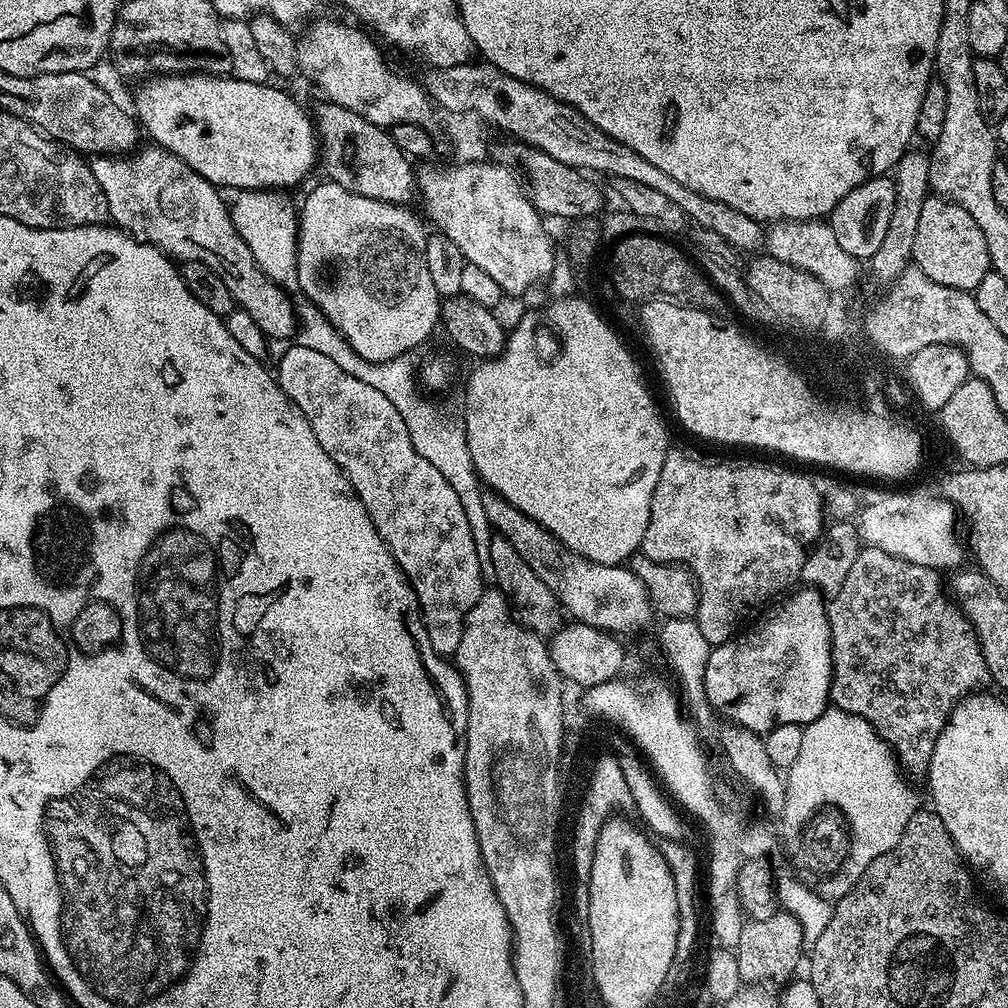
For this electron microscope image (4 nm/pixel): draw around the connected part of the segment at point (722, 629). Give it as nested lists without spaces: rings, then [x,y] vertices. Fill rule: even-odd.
[[[673,447],[662,462],[662,474],[658,474],[658,486],[654,486],[654,498],[650,502],[650,522],[640,543],[640,552],[646,558],[663,564],[678,564],[692,573],[698,585],[698,623],[709,646],[724,644],[737,635],[740,623],[751,614],[752,608],[767,602],[779,592],[787,593],[792,583],[800,580],[800,571],[806,562],[813,544],[820,539],[826,527],[825,497],[816,489],[816,484],[800,472],[779,468],[776,464],[755,464],[752,460],[703,460],[692,452],[683,452]]]

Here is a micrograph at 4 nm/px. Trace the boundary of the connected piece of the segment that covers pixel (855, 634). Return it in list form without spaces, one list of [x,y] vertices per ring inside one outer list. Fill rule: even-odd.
[[[869,546],[861,547],[858,558],[854,558],[854,567],[850,574],[846,574],[846,582],[842,582],[842,590],[838,590],[836,595],[827,601],[828,621],[832,631],[832,690],[830,700],[835,707],[849,712],[855,716],[860,716],[866,722],[870,722],[881,738],[892,747],[896,754],[896,759],[909,773],[927,773],[928,763],[932,757],[934,746],[940,737],[940,731],[946,726],[948,715],[954,711],[957,704],[965,696],[975,693],[985,683],[989,683],[988,667],[980,653],[980,643],[976,637],[976,631],[969,624],[963,612],[950,599],[949,593],[940,585],[941,573],[935,568],[915,565],[914,562],[903,560],[890,554],[886,550]]]

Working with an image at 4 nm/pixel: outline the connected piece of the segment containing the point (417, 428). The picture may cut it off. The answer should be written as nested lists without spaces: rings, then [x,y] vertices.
[[[312,306],[305,307],[305,309],[298,320],[298,343],[302,346],[310,346],[310,350],[318,350],[318,354],[326,354],[326,358],[330,358],[336,365],[342,366],[342,370],[346,370],[346,374],[354,374],[354,378],[362,378],[362,382],[366,382],[366,386],[374,386],[378,390],[382,390],[382,394],[388,392],[386,398],[392,396],[390,402],[400,400],[398,414],[404,416],[406,430],[410,430],[410,442],[414,442],[414,450],[418,450],[418,454],[422,454],[422,458],[426,458],[426,462],[435,466],[438,474],[442,474],[442,478],[446,478],[446,482],[450,482],[454,494],[458,494],[458,498],[462,502],[462,510],[466,510],[466,518],[470,521],[470,534],[474,538],[474,546],[478,550],[481,565],[490,565],[490,542],[494,529],[486,518],[486,510],[482,510],[482,498],[480,497],[482,488],[476,475],[476,468],[472,465],[463,423],[456,421],[455,424],[454,421],[447,420],[442,413],[431,412],[424,405],[423,398],[416,396],[418,372],[414,364],[412,368],[407,355],[387,360],[381,364],[372,364],[369,360],[363,360],[353,350],[344,335],[320,311]]]

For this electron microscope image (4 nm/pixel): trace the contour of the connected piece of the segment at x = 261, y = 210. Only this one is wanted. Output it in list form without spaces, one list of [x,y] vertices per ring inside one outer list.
[[[244,190],[236,201],[231,201],[232,221],[242,234],[242,242],[250,246],[254,262],[276,284],[285,290],[298,286],[297,282],[297,234],[299,232],[299,215],[297,205],[287,200],[280,190]]]

